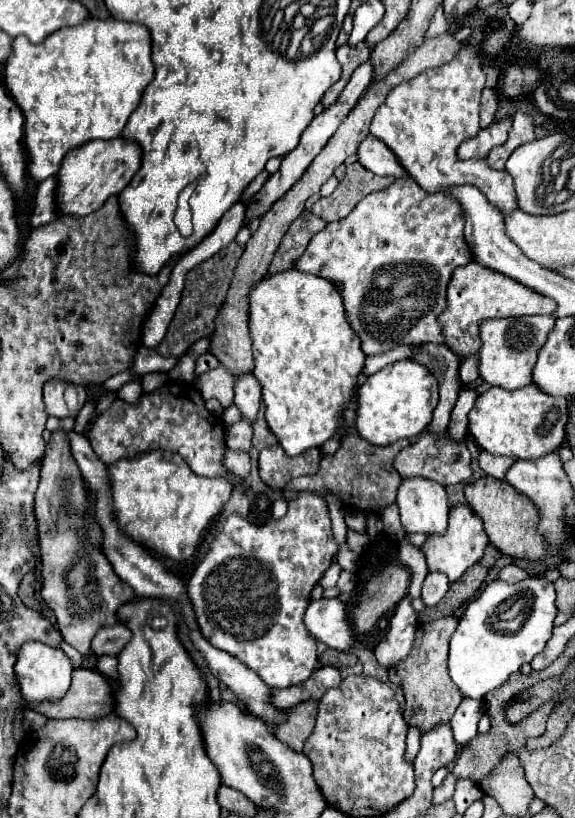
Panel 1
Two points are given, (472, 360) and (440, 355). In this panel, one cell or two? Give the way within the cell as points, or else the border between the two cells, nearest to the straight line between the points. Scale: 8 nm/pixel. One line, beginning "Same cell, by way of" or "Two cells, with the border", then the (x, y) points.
Two cells, with the border (460, 359), (459, 374), (463, 384)

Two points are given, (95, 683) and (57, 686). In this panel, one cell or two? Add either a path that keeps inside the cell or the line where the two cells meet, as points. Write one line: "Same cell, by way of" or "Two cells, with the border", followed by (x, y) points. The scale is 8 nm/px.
Two cells, with the border (24, 702), (41, 703), (63, 698), (63, 696), (67, 694), (68, 689), (70, 688), (73, 670)

